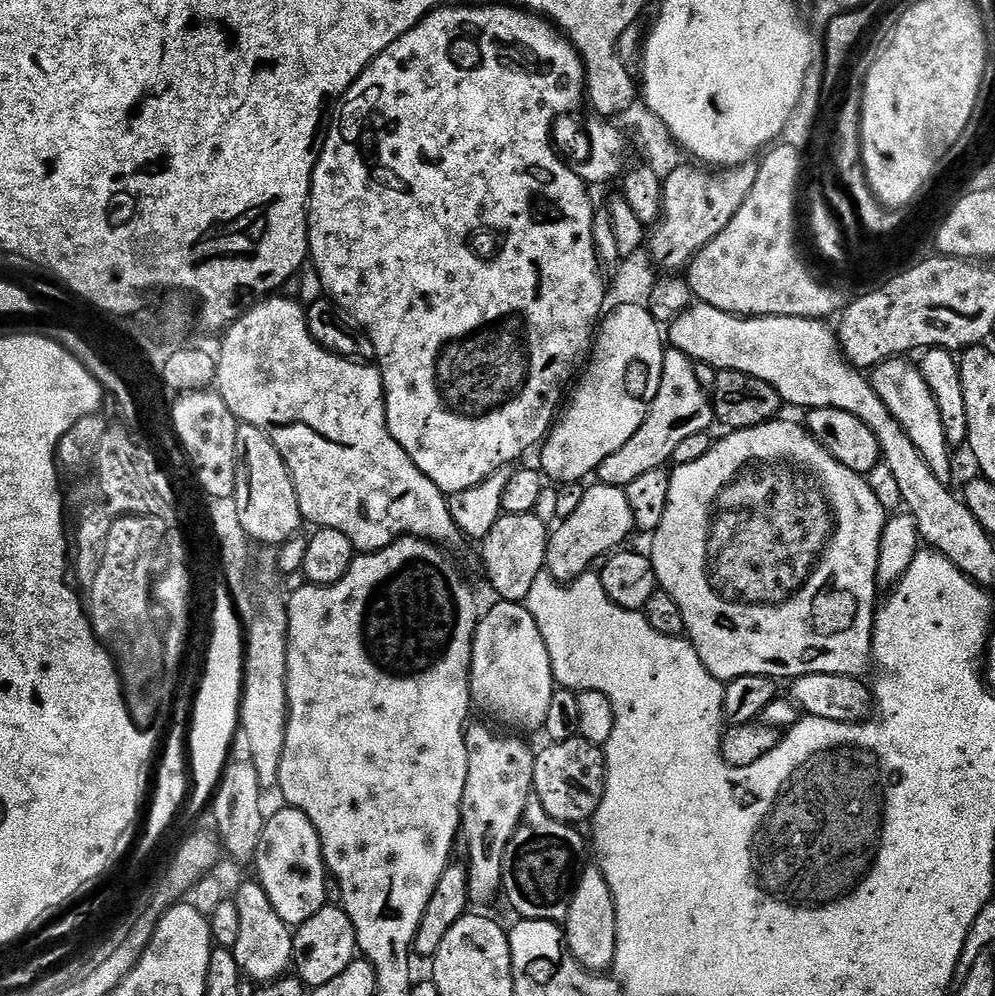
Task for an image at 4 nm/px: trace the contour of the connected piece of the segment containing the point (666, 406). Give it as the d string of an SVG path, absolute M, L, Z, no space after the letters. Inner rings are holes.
M669 347L664 353L658 394L648 407L642 426L633 434L630 442L622 446L622 450L610 454L610 458L596 467L595 479L601 484L625 489L630 482L634 482L634 478L646 474L646 470L665 467L671 461L674 450L678 450L678 442L690 438L690 434L708 432L711 424L714 424L712 402L710 396L702 392L695 363L685 352Z

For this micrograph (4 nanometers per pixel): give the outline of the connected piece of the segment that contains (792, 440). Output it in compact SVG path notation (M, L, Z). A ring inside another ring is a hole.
M777 418L724 435L728 436L717 439L702 458L671 469L670 502L666 502L666 514L662 514L662 522L651 537L650 559L656 571L656 583L671 594L674 602L678 602L687 639L701 656L706 670L721 682L742 675L769 676L780 682L810 674L859 677L860 671L872 660L872 626L878 607L879 544L886 521L885 505L881 504L861 473L836 461L810 433L792 420Z

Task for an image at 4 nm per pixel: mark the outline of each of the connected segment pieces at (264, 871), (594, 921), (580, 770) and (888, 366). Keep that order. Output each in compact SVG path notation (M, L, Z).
M283 807L265 819L254 861L255 875L266 890L266 898L270 898L270 906L278 910L278 918L289 926L299 926L314 918L314 914L329 903L330 876L326 871L320 839L310 818L306 818L302 810Z
M588 866L581 871L580 881L570 902L568 916L562 921L565 938L573 957L585 969L601 973L615 965L616 939L618 938L618 922L616 907L610 886L599 866Z
M579 734L572 736L568 740L558 740L545 743L544 749L536 752L534 762L534 782L532 787L534 794L541 799L541 804L545 808L546 814L550 818L560 820L564 824L580 826L580 823L591 821L595 816L598 806L604 797L604 778L606 769L604 766L604 749L601 745L586 742Z
M893 358L871 369L870 379L872 388L882 398L886 410L898 418L898 422L910 434L910 442L926 458L926 464L934 473L934 478L942 485L951 485L950 476L950 447L943 429L942 417L938 410L938 402L923 378L919 367L915 363L907 364L907 359Z

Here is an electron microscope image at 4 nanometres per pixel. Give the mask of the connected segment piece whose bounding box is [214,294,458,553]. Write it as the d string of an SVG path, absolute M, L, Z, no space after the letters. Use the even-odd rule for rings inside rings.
M272 294L267 298L257 299L260 301L249 312L242 313L243 311L241 311L227 325L227 327L229 326L228 333L225 334L224 341L220 344L220 352L215 353L216 379L214 388L220 393L226 406L230 406L230 410L240 424L257 427L268 436L270 442L277 448L278 454L284 459L288 472L292 476L303 519L308 524L312 523L312 526L316 528L329 528L346 534L346 538L350 538L353 549L359 550L361 553L376 552L405 534L433 542L457 539L456 523L450 518L450 510L448 509L448 496L441 492L438 486L434 486L434 482L430 482L430 478L426 478L426 474L422 474L422 470L418 470L418 466L414 466L414 462L408 457L406 450L402 450L402 446L398 446L398 442L390 434L388 419L386 418L386 406L384 405L384 383L380 377L379 367L368 362L361 362L356 358L340 356L337 352L322 347L310 334L305 309L295 299L293 299L294 301L287 300L286 297L280 295L284 294Z

